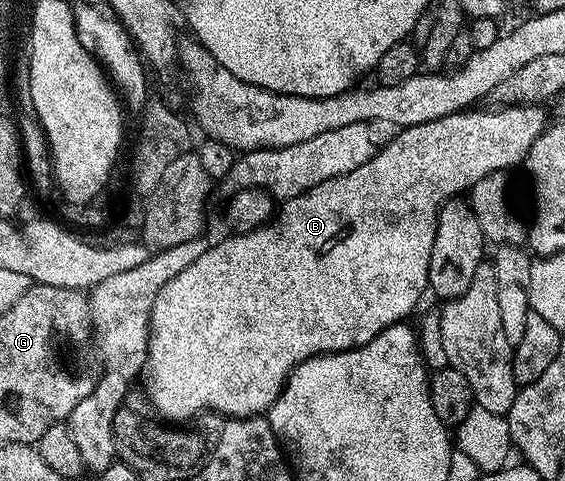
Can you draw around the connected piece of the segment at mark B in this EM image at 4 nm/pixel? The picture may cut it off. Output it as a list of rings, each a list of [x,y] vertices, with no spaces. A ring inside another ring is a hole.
[[[505,104],[497,107],[499,110],[478,110],[482,108],[471,108],[465,112],[459,112],[457,114],[449,114],[444,116],[440,120],[432,120],[428,124],[416,124],[415,126],[407,126],[399,129],[398,134],[386,147],[379,149],[366,164],[360,168],[356,168],[355,171],[350,171],[346,175],[338,175],[334,179],[324,180],[323,183],[316,184],[315,187],[308,191],[304,191],[300,195],[296,195],[295,198],[289,198],[281,203],[280,209],[277,211],[276,217],[269,224],[261,225],[257,229],[249,229],[247,232],[238,232],[235,238],[226,238],[219,246],[214,246],[211,250],[206,251],[204,254],[197,255],[190,262],[189,265],[185,265],[184,269],[179,271],[174,279],[165,286],[160,293],[156,296],[154,301],[154,310],[150,313],[150,329],[152,331],[150,335],[150,344],[144,355],[144,363],[146,362],[146,394],[150,397],[150,402],[163,414],[161,417],[166,420],[182,420],[178,418],[190,418],[193,414],[198,414],[201,410],[215,410],[218,414],[226,414],[227,419],[232,418],[253,418],[255,416],[262,416],[269,411],[273,406],[274,401],[280,397],[283,390],[286,389],[286,381],[293,374],[294,370],[302,362],[307,362],[310,358],[317,358],[320,354],[339,354],[341,350],[355,350],[360,348],[364,344],[368,344],[372,340],[376,340],[376,336],[380,336],[380,332],[384,332],[388,327],[395,326],[398,322],[406,322],[409,319],[409,314],[413,312],[418,306],[418,301],[422,298],[422,293],[427,293],[430,281],[428,280],[428,264],[432,260],[432,244],[436,240],[436,228],[438,227],[438,214],[441,213],[443,206],[447,205],[457,194],[465,195],[469,190],[480,180],[484,180],[484,176],[489,174],[497,174],[499,172],[509,171],[509,166],[521,167],[525,163],[526,157],[530,155],[530,149],[532,144],[536,144],[536,140],[542,134],[542,131],[546,129],[548,125],[548,119],[546,114],[542,111],[543,107],[538,104],[519,104],[516,106],[508,106]]]

